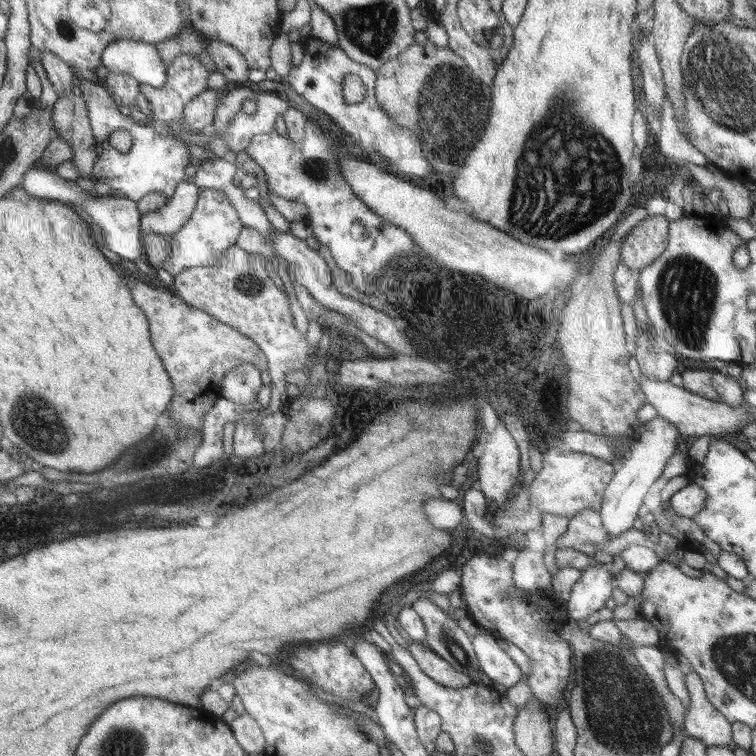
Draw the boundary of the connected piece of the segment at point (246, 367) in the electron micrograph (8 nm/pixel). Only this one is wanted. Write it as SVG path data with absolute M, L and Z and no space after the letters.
M242 363L222 378L220 392L236 404L248 405L258 398L262 384L261 371L252 363Z

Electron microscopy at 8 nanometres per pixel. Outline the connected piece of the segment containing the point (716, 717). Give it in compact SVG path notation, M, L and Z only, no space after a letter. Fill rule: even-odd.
M687 669L684 675L684 684L690 694L690 706L684 709L686 736L694 737L706 746L728 746L730 740L734 738L734 724L708 700L702 677L693 670Z

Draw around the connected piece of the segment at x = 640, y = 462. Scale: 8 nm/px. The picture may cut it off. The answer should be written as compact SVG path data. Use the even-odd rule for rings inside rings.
M656 416L654 420L642 423L640 438L632 446L630 455L623 458L621 462L613 464L615 475L608 483L607 490L604 491L604 500L599 506L602 526L605 529L603 536L614 539L616 536L620 536L624 530L633 528L640 505L643 504L650 486L663 474L664 467L677 450L677 442L681 440L681 437L684 438L684 435L678 432L678 428L674 428L662 416Z

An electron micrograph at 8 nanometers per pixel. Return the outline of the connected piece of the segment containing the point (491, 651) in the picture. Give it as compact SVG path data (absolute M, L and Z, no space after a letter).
M487 631L472 637L472 644L481 672L494 683L512 688L522 680L516 662L498 645L498 640Z

